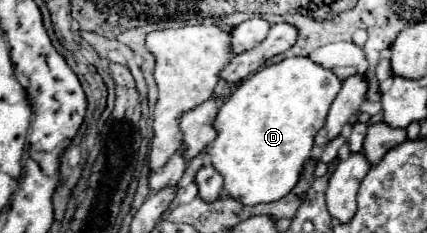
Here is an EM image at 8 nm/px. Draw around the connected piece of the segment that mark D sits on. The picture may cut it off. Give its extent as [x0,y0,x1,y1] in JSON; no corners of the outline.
[208,57,342,205]

